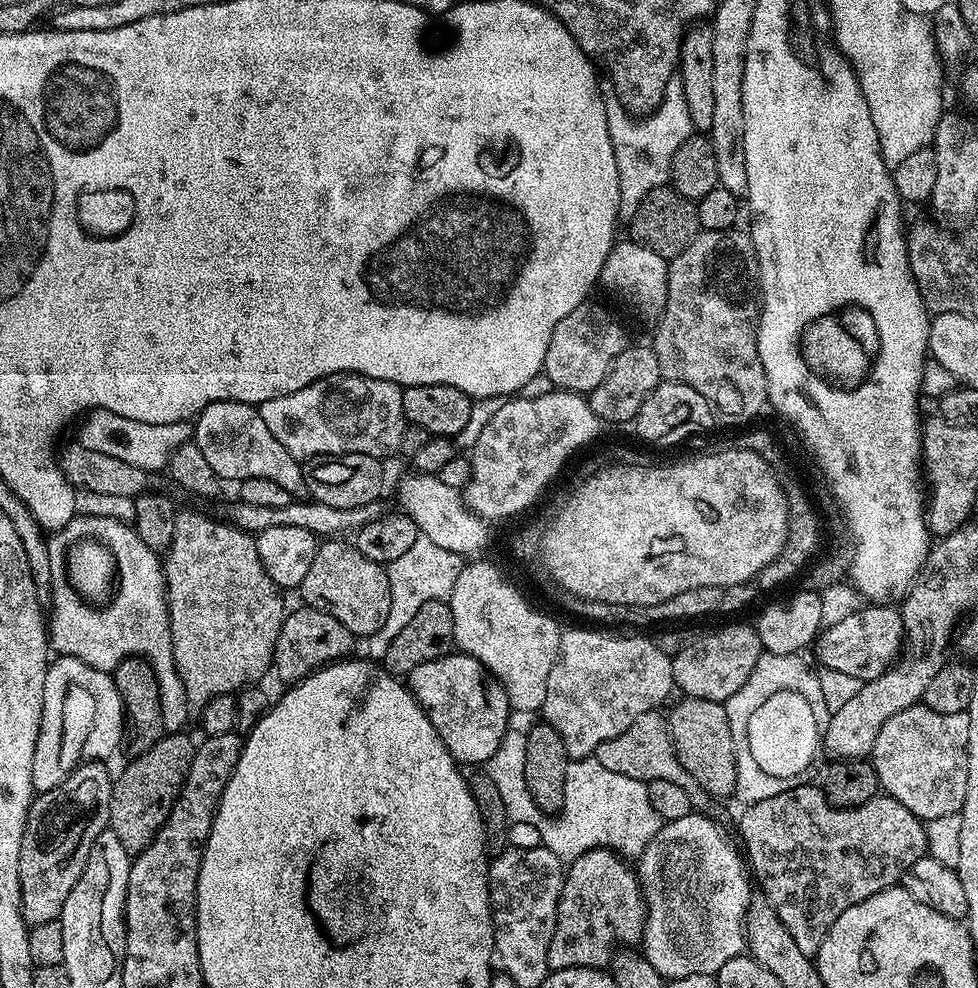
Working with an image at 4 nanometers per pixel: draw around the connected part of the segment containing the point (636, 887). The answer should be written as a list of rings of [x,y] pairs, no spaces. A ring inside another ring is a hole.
[[[595,848],[582,854],[576,860],[571,861],[567,865],[564,873],[564,885],[562,886],[562,894],[558,898],[558,914],[556,915],[556,925],[554,926],[554,938],[550,938],[550,950],[546,950],[546,962],[549,969],[553,972],[558,970],[566,970],[567,968],[599,968],[603,969],[605,965],[611,961],[614,951],[617,949],[616,943],[622,940],[623,945],[632,946],[632,944],[641,939],[642,931],[644,929],[644,898],[640,894],[640,883],[636,879],[636,873],[631,867],[627,868],[625,861],[621,859],[617,853],[610,848]]]

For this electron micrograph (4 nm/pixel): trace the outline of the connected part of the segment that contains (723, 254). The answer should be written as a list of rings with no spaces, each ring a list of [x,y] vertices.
[[[736,228],[714,230],[713,232],[702,230],[692,239],[690,246],[686,246],[686,250],[682,250],[682,254],[675,256],[669,263],[666,306],[664,307],[664,313],[661,314],[658,323],[655,325],[655,328],[657,327],[656,337],[650,340],[650,346],[656,352],[660,374],[664,380],[673,380],[674,382],[685,384],[694,390],[698,390],[698,394],[702,394],[702,398],[709,400],[713,409],[721,417],[729,416],[732,420],[752,420],[763,410],[764,404],[766,408],[766,405],[769,403],[769,398],[766,374],[764,373],[764,366],[760,361],[758,346],[756,345],[756,326],[760,314],[760,305],[758,303],[760,298],[760,267],[758,266],[756,251],[752,245],[751,235],[747,231],[740,231]]]

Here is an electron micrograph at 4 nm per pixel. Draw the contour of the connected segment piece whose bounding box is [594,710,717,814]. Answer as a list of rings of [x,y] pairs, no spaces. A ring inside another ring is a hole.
[[[657,710],[634,718],[634,722],[630,722],[630,726],[626,726],[626,730],[622,730],[622,734],[618,734],[618,738],[610,738],[610,742],[602,742],[598,745],[594,759],[602,762],[602,766],[606,766],[606,770],[614,770],[614,774],[626,774],[626,778],[638,778],[645,782],[649,780],[675,782],[681,790],[686,790],[686,798],[690,798],[692,807],[697,813],[715,813],[717,801],[706,789],[698,786],[698,782],[694,782],[694,778],[686,770],[686,766],[682,766],[682,762],[678,762],[672,734],[668,731],[665,713],[662,713],[663,711]]]

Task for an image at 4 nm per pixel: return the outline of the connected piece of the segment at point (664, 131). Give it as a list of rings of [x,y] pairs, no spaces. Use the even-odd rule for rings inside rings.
[[[672,76],[667,83],[663,102],[651,116],[633,118],[616,102],[608,109],[606,126],[610,130],[614,146],[614,162],[618,166],[620,214],[621,217],[631,218],[638,210],[642,198],[650,194],[650,190],[665,187],[669,183],[674,154],[678,146],[682,146],[682,142],[686,142],[689,136],[693,135],[690,110],[687,109],[680,76]]]

